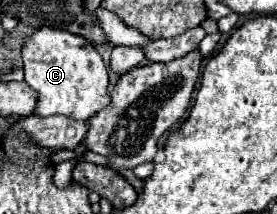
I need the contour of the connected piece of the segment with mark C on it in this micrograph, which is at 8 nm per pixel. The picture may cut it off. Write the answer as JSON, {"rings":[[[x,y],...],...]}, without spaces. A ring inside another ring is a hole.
{"rings":[[[38,28],[22,46],[24,74],[30,88],[38,92],[38,116],[64,114],[74,120],[88,120],[108,106],[108,70],[94,44],[66,30]]]}

